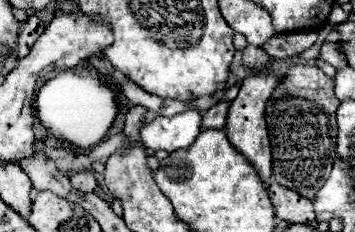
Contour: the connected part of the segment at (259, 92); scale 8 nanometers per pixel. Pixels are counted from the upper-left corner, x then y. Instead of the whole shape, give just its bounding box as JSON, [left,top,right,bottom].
[226,71,282,183]

